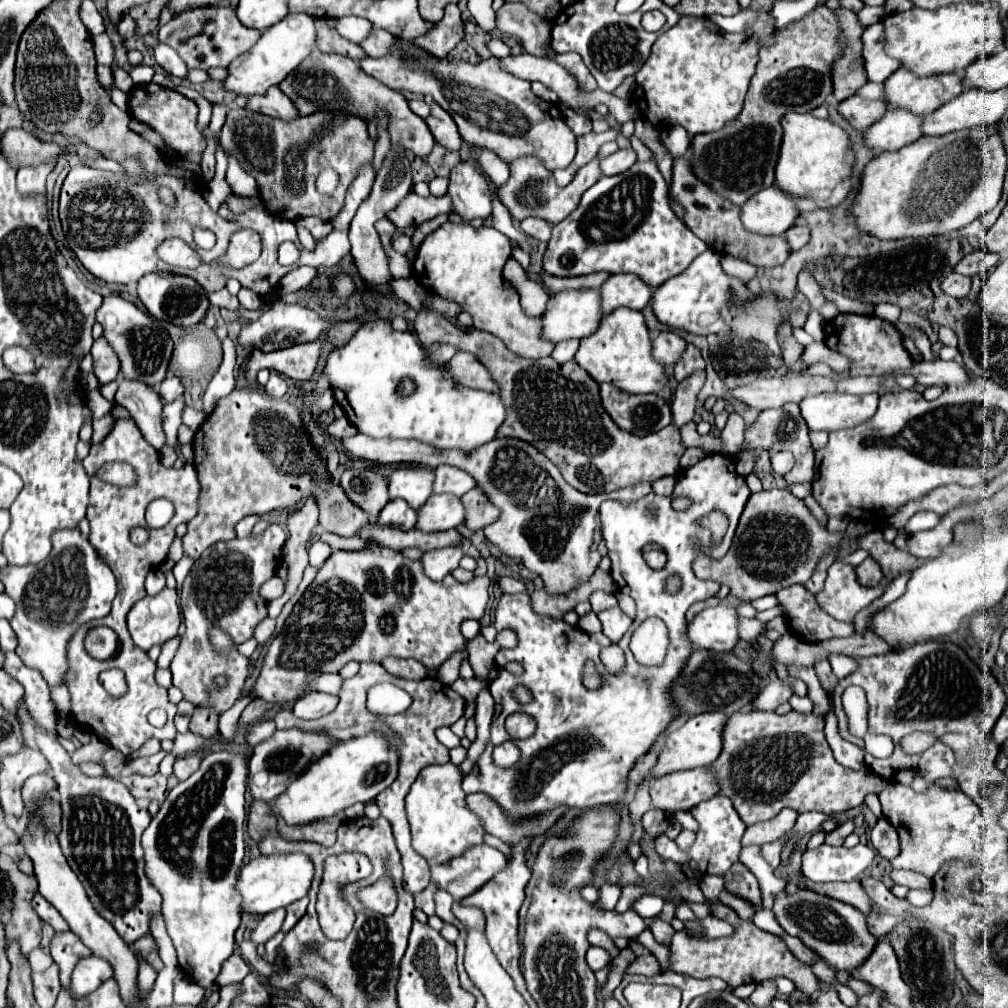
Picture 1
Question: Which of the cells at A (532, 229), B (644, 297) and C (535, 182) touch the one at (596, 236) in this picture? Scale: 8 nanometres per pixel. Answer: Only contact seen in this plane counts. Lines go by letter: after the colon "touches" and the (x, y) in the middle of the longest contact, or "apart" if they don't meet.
A: touches (551, 233)
B: touches (638, 277)
C: touches (578, 200)

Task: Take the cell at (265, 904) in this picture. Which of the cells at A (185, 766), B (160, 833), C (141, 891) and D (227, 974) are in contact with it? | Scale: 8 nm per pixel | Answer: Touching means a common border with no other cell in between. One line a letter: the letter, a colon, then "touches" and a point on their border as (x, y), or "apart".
A: apart
B: touches (238, 891)
C: apart
D: apart

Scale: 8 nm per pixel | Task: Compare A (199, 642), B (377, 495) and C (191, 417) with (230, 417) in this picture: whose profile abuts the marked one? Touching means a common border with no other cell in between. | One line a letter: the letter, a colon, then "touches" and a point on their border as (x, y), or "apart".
A: touches (213, 545)
B: touches (353, 501)
C: touches (201, 424)

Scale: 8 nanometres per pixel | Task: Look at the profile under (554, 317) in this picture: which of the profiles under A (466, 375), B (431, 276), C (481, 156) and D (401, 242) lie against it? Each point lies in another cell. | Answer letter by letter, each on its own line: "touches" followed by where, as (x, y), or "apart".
A: apart
B: touches (542, 332)
C: apart
D: apart

